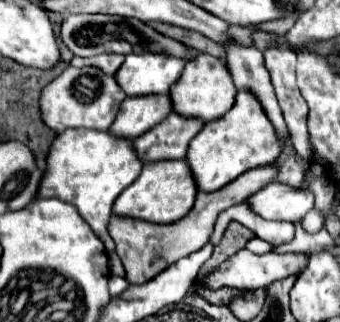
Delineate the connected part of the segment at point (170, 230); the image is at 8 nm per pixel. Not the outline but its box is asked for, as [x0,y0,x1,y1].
[108,165,278,285]

